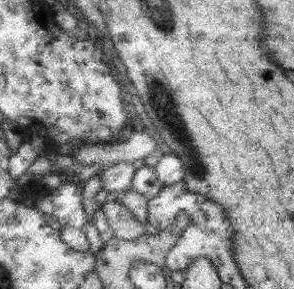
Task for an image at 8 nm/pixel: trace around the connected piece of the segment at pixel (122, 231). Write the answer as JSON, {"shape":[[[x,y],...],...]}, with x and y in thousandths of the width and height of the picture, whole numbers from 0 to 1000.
{"shape":[[[408,689],[354,699],[347,734],[391,824],[446,834],[493,813],[497,782]]]}

